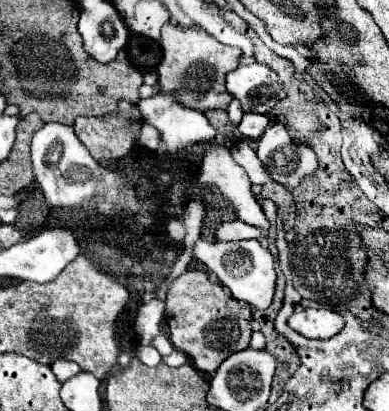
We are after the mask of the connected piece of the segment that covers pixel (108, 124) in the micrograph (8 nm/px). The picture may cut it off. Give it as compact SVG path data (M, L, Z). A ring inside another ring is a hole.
M126 101L120 103L118 107L118 113L114 115L104 115L104 117L78 117L76 123L74 123L74 131L78 135L78 139L88 147L88 151L92 153L92 157L96 161L116 161L116 159L122 159L126 157L132 147L136 145L136 139L138 139L138 133L142 129L144 121L140 117L140 111L136 105L130 105Z

